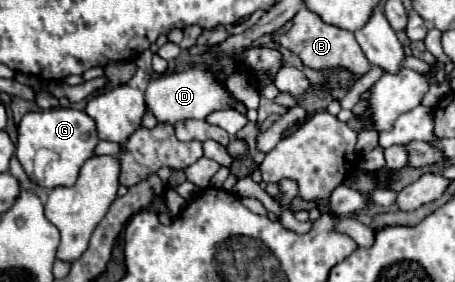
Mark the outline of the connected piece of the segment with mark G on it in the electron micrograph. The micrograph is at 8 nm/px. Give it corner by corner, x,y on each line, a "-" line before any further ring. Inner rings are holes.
56,107
50,111
34,111
34,113
26,113
18,125
16,157
22,163
22,169
26,171
30,181
36,181
40,187
46,187
46,189
70,187
76,183
76,177
78,177
84,161
94,155
94,147
98,145
98,141
100,139
96,133
96,123
84,111
64,109
64,107
60,107
60,109
-
38,149
50,149
50,151
58,153
58,163
48,165
48,173
42,181
34,177
34,155

